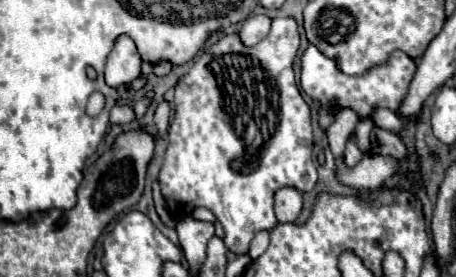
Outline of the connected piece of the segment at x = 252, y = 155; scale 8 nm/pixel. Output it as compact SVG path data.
M276 17L272 19L270 33L258 45L244 47L238 35L226 35L206 49L176 83L174 121L168 129L166 159L158 175L162 193L176 221L178 217L188 217L194 207L210 209L222 223L226 247L234 255L246 255L258 231L272 231L278 225L272 211L272 197L280 187L312 191L318 179L312 161L310 107L296 87L292 69L298 45L296 21L292 17Z

